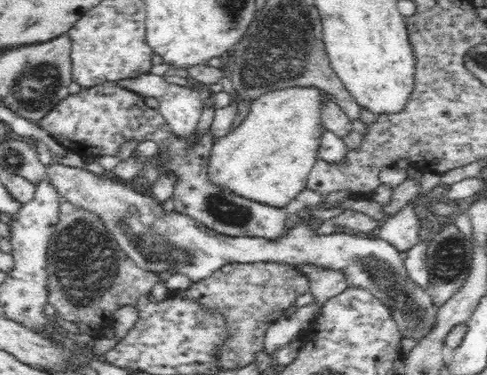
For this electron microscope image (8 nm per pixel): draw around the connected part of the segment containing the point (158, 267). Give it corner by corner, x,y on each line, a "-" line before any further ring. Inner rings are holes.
57,160
45,166
44,172
64,201
96,214
103,221
118,246
140,269
162,276
180,273
192,282
198,282
230,263
277,262
296,268
300,264
313,264
318,268
339,270
345,274
348,287
366,288
390,306
402,337
420,341
436,324
438,307
432,302
432,297
426,289
410,281
402,251
380,237
346,233
339,227
335,233
318,235
309,218
302,218
300,224
273,241
260,237
231,237
174,210
164,213
164,204
156,202
150,195
134,191
117,177
103,178
85,168
64,166

